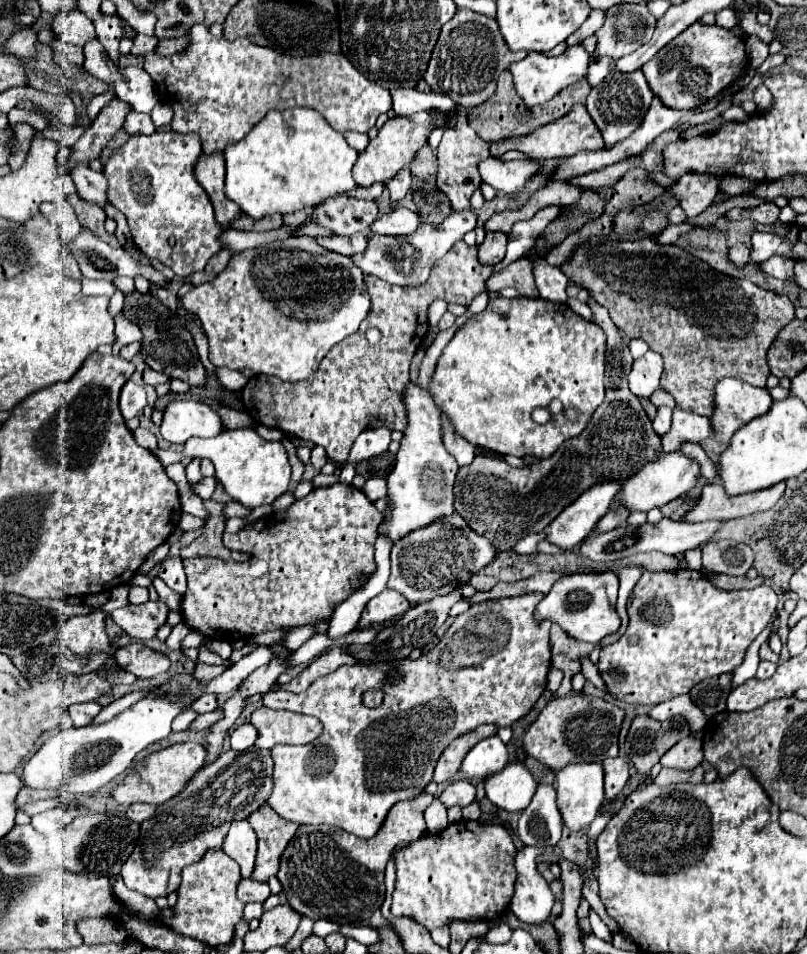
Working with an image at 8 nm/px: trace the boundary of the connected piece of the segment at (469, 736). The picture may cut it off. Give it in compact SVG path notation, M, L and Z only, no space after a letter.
M483 724L483 726L479 726L479 728L471 730L471 732L455 738L455 740L445 748L445 752L441 754L441 758L439 758L439 762L437 762L437 768L435 768L435 774L433 774L433 780L441 784L441 782L447 782L449 778L453 778L453 776L459 772L461 762L463 762L463 758L467 756L467 752L469 752L475 744L479 744L479 740L485 740L485 738L495 736L495 734L497 734L497 728L495 728L493 724Z

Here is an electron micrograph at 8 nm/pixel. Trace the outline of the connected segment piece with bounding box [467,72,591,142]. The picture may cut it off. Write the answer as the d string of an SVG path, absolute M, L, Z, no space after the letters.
M501 72L497 78L497 90L495 94L483 102L481 106L475 106L471 114L467 114L467 122L471 124L471 128L475 128L475 132L485 140L485 142L499 142L505 138L515 138L515 136L523 136L529 134L533 128L547 124L551 120L561 118L563 114L567 114L573 106L573 102L585 102L587 94L589 94L589 84L587 80L581 80L579 84L565 88L563 92L559 92L555 98L551 98L547 104L535 106L535 108L525 108L523 102L515 96L515 90L511 88L511 74Z

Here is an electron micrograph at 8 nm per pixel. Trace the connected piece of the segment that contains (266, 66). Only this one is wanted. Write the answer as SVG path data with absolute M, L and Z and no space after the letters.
M193 24L187 34L189 44L173 54L173 56L157 56L155 50L145 54L143 68L151 74L157 84L157 92L161 102L169 102L175 116L171 126L175 132L195 132L201 136L203 152L213 154L223 150L225 146L239 142L269 110L285 110L295 106L305 106L321 112L321 116L329 122L333 130L341 134L347 130L367 132L375 126L379 114L391 108L391 94L387 88L367 80L361 72L353 68L353 64L343 54L317 54L307 58L293 58L279 52L269 52L267 48L255 46L249 38L227 40L225 36L215 38L205 24Z

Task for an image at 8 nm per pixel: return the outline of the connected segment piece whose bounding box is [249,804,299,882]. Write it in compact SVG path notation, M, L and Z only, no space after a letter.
M263 804L263 808L257 808L249 818L253 830L259 838L259 850L257 850L257 862L253 870L253 880L267 882L271 876L279 870L279 856L285 850L287 842L297 832L299 824L283 820L269 804Z

